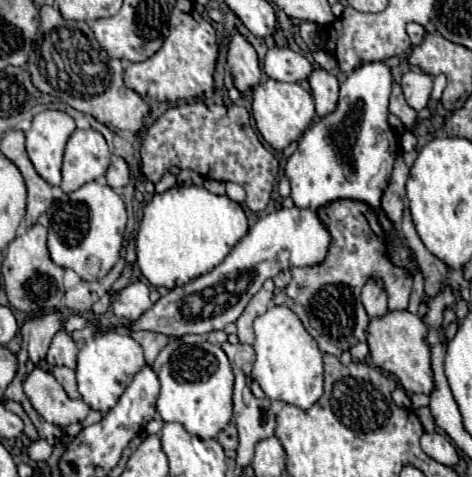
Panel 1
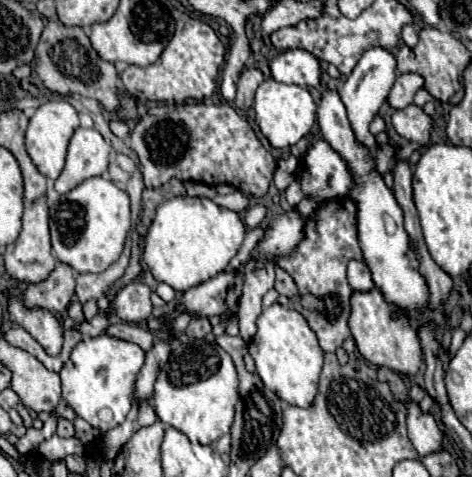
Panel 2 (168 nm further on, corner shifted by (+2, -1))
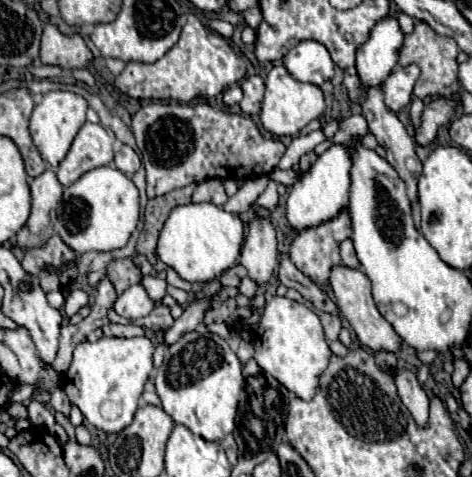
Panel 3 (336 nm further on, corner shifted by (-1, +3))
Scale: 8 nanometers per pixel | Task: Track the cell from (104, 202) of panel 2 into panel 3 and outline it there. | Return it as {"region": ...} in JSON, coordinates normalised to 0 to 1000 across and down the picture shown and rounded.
{"region":[[[214,348],[180,361],[163,382],[133,398],[129,444],[117,465],[117,486],[163,532],[193,524],[227,528],[269,512],[294,465],[294,403],[290,390],[244,348]]]}

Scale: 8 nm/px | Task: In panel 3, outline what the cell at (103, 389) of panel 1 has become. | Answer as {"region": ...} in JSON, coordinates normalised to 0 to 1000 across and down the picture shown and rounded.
{"region":[[[307,704],[299,709],[214,709],[206,717],[176,717],[155,738],[155,759],[133,784],[133,818],[146,839],[167,851],[180,881],[218,901],[222,910],[244,910],[269,897],[294,851],[294,830],[316,797],[324,771],[324,717]]]}

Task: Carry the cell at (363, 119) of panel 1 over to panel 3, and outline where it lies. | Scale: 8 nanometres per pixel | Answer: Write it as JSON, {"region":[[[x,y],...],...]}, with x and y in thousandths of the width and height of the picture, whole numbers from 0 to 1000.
{"region":[[[833,34],[807,38],[778,88],[756,105],[756,155],[769,180],[799,180],[828,155],[854,92],[854,67]]]}

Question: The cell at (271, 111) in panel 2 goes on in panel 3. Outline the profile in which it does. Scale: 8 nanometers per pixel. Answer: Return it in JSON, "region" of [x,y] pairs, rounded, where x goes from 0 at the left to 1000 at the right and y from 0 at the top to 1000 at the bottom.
{"region":[[[583,138],[561,168],[561,210],[553,226],[553,260],[578,285],[633,285],[638,268],[676,247],[689,231],[684,193],[667,176],[642,176],[625,168],[604,138]]]}

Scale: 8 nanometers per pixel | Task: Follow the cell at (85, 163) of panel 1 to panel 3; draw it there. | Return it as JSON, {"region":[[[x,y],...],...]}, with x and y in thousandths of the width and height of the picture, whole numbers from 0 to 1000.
{"region":[[[180,256],[163,277],[142,327],[125,340],[121,373],[133,390],[155,386],[180,361],[239,340],[239,289],[214,260]]]}

